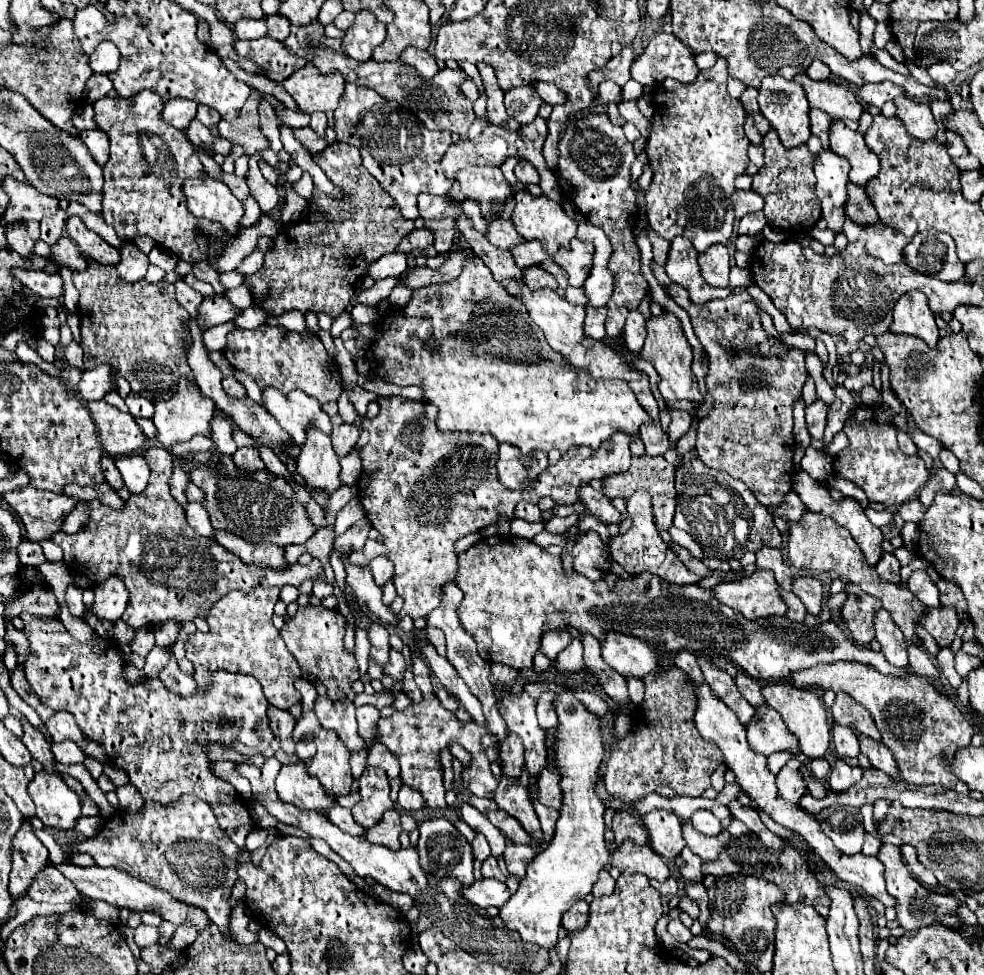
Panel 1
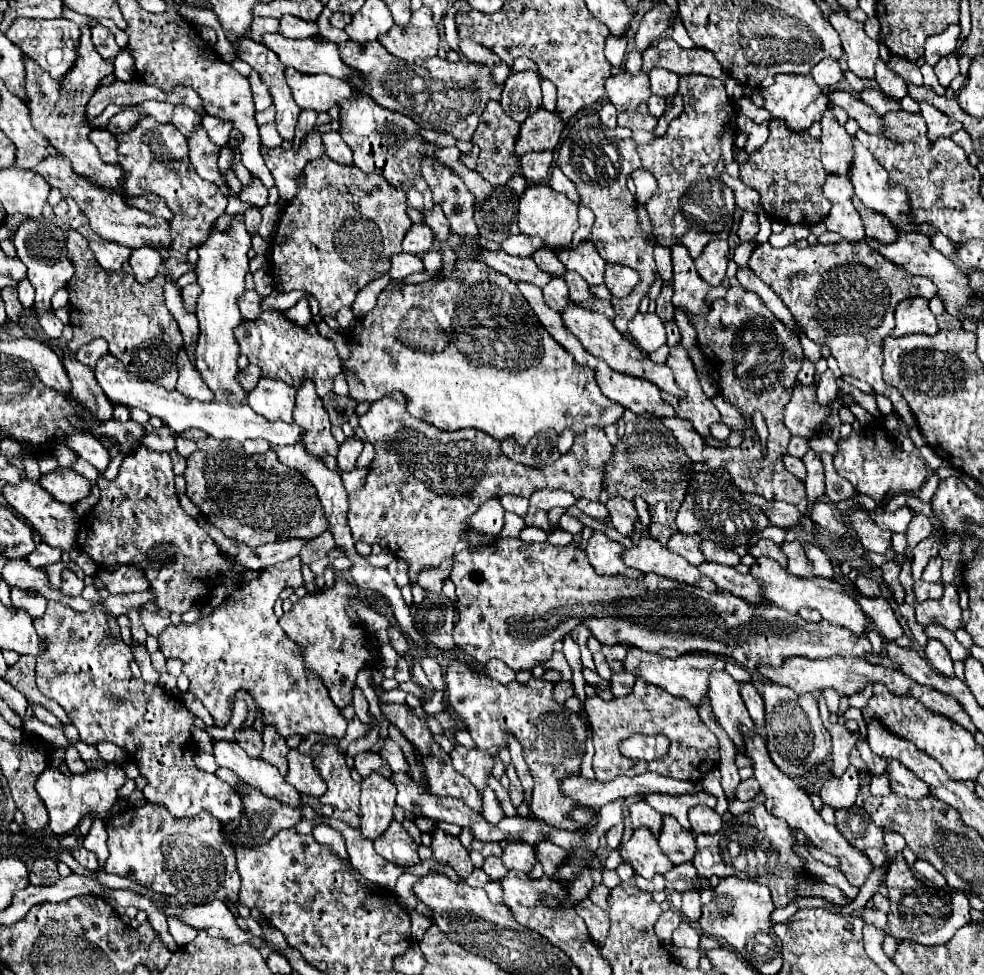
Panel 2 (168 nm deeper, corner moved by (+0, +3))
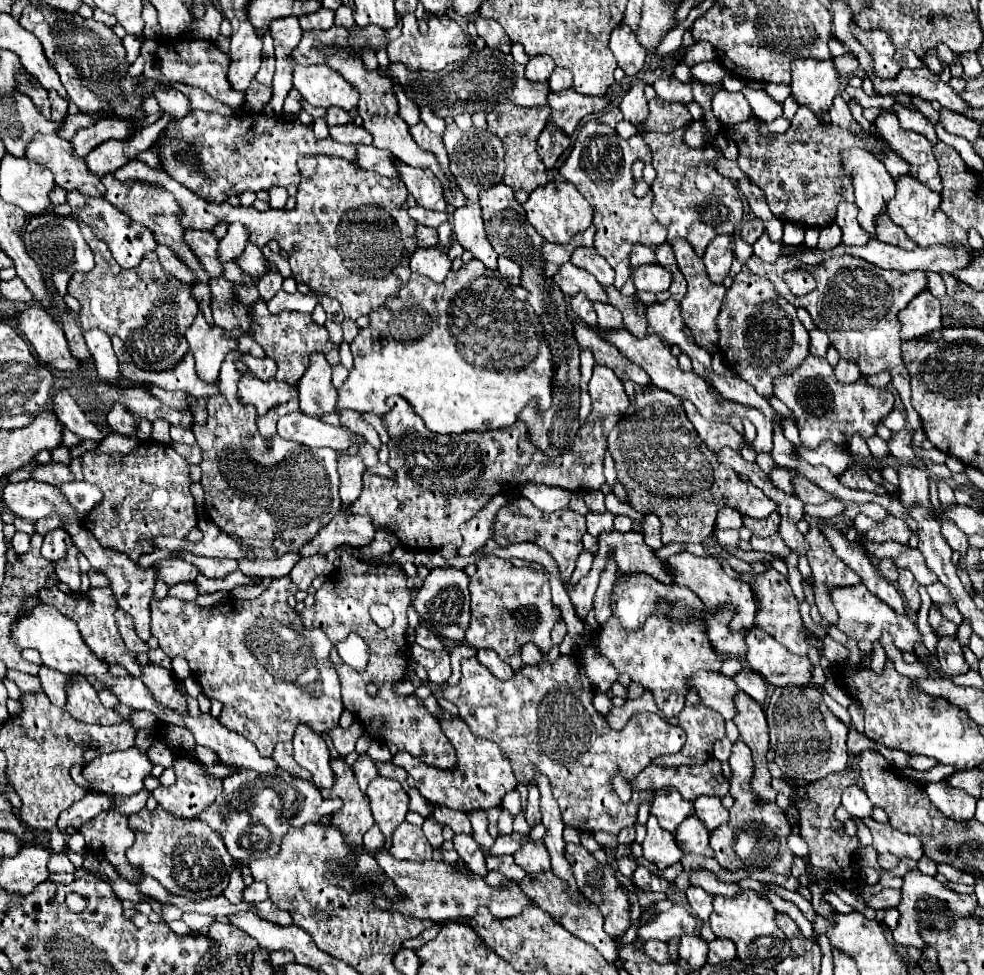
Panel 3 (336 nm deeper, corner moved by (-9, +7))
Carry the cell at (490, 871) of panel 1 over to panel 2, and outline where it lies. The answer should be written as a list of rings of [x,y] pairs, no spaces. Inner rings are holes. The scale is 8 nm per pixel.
[[[487,857],[481,869],[483,869],[491,879],[503,879],[503,877],[507,875],[507,869],[505,869],[505,865],[501,863],[499,857]]]

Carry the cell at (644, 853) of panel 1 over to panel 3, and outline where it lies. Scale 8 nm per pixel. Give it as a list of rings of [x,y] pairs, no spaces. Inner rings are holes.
[[[650,815],[646,829],[648,829],[648,833],[646,833],[646,839],[642,841],[644,859],[654,863],[660,871],[664,871],[666,867],[670,867],[682,859],[684,853],[676,845],[674,835],[670,831],[662,829],[654,815]]]

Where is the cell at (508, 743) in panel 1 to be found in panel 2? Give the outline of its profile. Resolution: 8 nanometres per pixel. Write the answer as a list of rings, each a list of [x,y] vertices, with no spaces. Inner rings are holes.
[[[509,765],[507,767],[507,777],[509,777],[509,781],[511,781],[511,787],[509,787],[509,797],[511,797],[511,803],[513,803],[513,807],[519,807],[521,803],[523,803],[523,787],[521,787],[521,783],[519,783],[519,777],[517,777],[517,773],[513,771],[513,767]]]

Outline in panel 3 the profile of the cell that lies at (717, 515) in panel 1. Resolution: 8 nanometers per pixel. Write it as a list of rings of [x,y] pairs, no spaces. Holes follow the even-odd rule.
[[[774,511],[772,515],[764,517],[764,519],[754,519],[754,517],[742,517],[744,527],[748,527],[754,535],[772,535],[778,531],[778,523],[780,523],[780,515]]]

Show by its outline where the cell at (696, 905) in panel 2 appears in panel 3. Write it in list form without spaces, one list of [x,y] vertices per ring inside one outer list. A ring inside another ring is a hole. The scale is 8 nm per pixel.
[[[688,887],[686,891],[686,897],[688,897],[688,903],[690,903],[690,909],[694,913],[694,917],[698,917],[700,921],[708,921],[710,917],[710,911],[712,911],[712,895],[706,893],[702,887]]]

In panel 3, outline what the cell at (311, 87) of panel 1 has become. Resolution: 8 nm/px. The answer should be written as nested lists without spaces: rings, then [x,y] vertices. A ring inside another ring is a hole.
[[[326,65],[294,67],[294,87],[314,107],[340,107],[352,111],[358,107],[358,91],[342,75]]]

